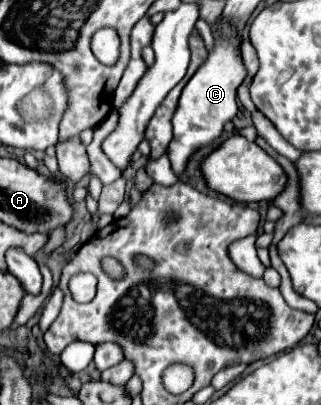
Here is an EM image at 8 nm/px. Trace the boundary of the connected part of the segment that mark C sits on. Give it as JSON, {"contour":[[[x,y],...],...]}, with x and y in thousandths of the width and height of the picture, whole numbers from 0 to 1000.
{"contour":[[[688,44],[676,49],[676,59],[682,59],[682,74],[701,99],[670,99],[664,128],[651,133],[639,158],[601,183],[601,193],[570,217],[551,277],[539,281],[539,346],[526,356],[520,380],[526,380],[533,415],[551,440],[564,440],[576,430],[589,390],[626,360],[676,346],[695,326],[695,311],[713,296],[726,296],[738,281],[738,217],[769,183],[751,143],[738,138],[738,114],[751,109],[751,99],[707,59],[695,59]]]}

